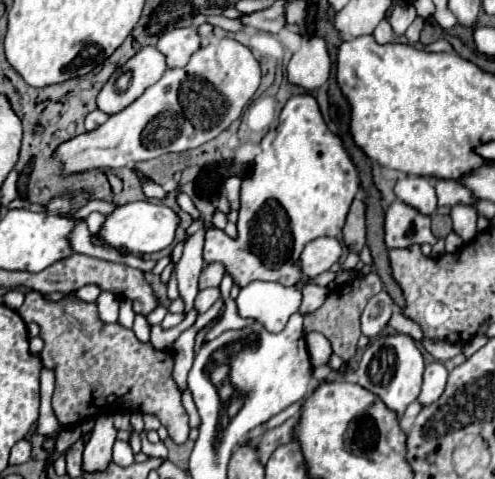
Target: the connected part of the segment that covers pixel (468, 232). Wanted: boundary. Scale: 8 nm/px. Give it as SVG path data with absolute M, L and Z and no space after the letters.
M455 204L451 208L451 220L453 220L453 230L463 238L471 240L477 234L477 212L471 204Z

